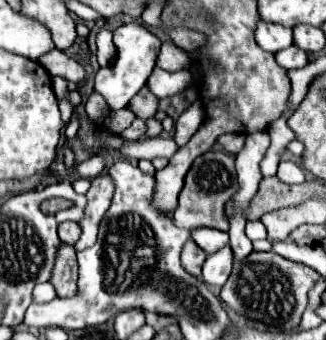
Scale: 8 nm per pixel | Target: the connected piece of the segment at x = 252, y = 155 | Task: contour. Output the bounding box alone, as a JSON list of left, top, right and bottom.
[233,132,269,210]

